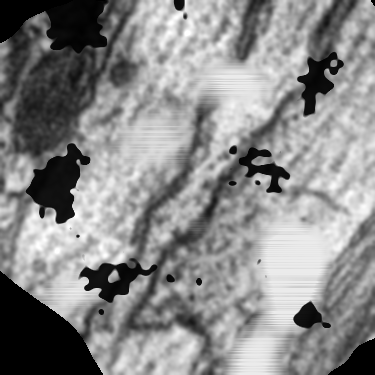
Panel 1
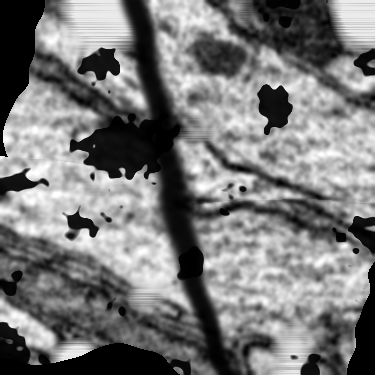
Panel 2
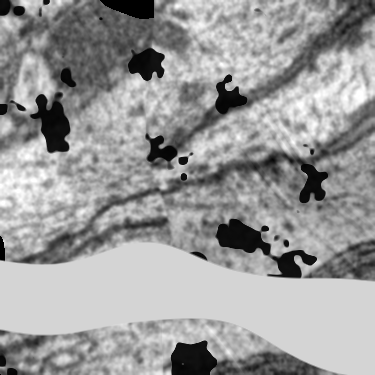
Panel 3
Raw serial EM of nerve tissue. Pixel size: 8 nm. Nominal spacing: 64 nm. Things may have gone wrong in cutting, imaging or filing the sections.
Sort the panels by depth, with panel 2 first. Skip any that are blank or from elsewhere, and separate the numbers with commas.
2, 3, 1

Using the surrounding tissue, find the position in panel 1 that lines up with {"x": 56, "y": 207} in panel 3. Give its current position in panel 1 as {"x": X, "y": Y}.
{"x": 103, "y": 236}

